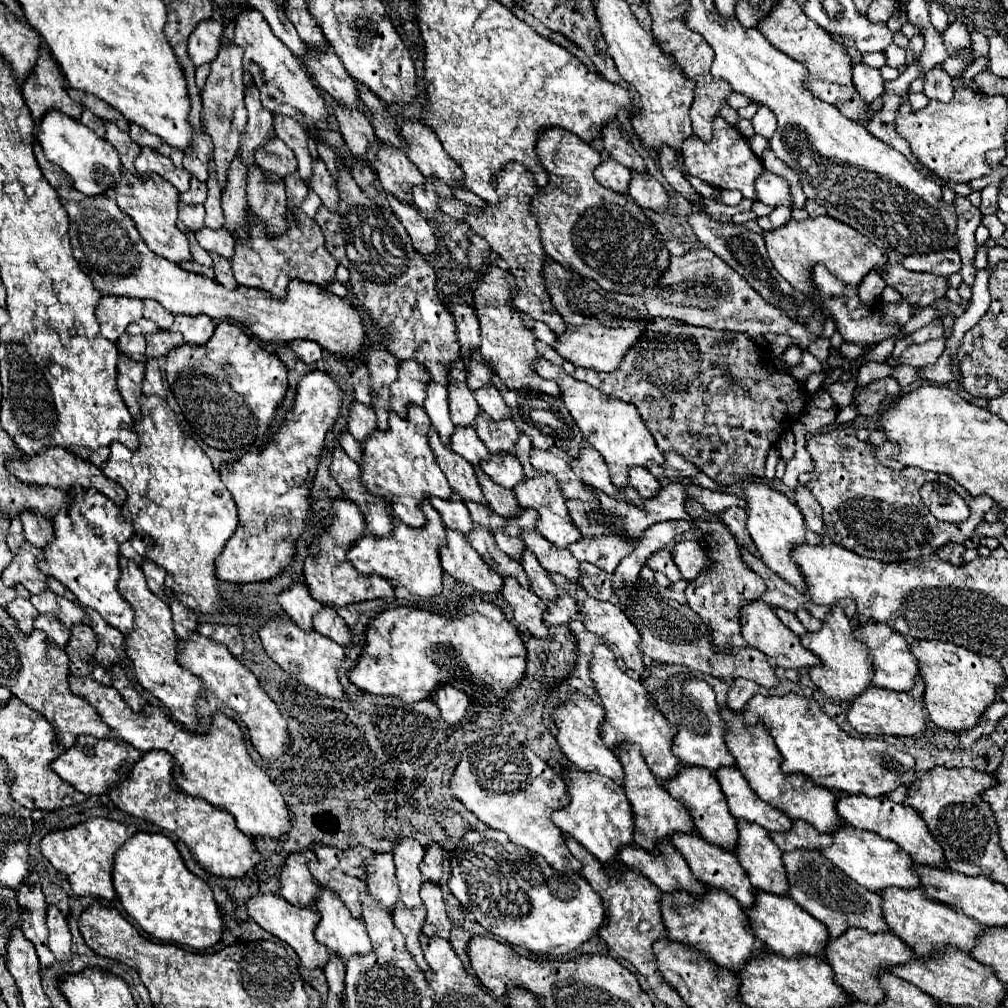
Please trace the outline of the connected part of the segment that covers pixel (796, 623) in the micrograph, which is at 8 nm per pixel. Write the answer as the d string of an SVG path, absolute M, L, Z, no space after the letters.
M775 609L775 613L777 613L777 617L781 619L781 623L785 625L785 627L789 627L793 633L797 633L799 637L803 635L803 633L807 633L807 629L801 625L801 621L791 613L791 611L785 611L785 609Z

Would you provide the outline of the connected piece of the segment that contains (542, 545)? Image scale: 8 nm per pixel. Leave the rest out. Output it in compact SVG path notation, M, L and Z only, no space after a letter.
M525 531L525 533L521 533L521 539L525 541L527 549L531 549L535 553L541 567L547 569L549 573L559 573L571 581L575 581L579 577L579 561L575 561L575 557L571 557L571 553L567 549L557 549L537 531L529 531L529 533Z

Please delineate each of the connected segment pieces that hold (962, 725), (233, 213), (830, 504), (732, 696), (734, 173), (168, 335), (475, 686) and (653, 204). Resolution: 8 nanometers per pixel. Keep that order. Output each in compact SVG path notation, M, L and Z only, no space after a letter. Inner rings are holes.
M913 639L909 651L917 657L921 677L925 681L925 709L935 721L935 725L949 731L971 729L987 705L997 697L997 689L1005 681L1005 673L995 657L973 653L965 647L959 647L949 641L931 641L931 639Z
M237 153L235 159L231 161L231 167L227 169L227 181L221 193L221 201L225 213L225 227L229 229L231 235L237 235L239 241L247 239L245 179L247 179L247 167L241 163L241 153Z
M835 427L827 433L815 433L807 439L807 453L815 469L807 489L823 507L823 521L827 537L863 557L879 561L913 561L933 555L945 543L963 543L971 537L983 515L995 505L989 497L971 497L967 491L947 475L927 473L923 469L893 471L873 457L873 447L855 437L853 427ZM927 481L939 481L950 486L967 501L971 515L963 523L943 523L931 515L921 501L919 489Z
M735 679L731 685L731 691L727 693L727 705L731 705L733 711L741 711L745 707L745 703L759 691L761 691L761 687L755 681Z
M717 117L713 121L711 143L703 143L697 139L685 139L681 145L681 157L683 157L683 165L689 175L709 181L711 187L717 187L717 189L737 189L741 191L745 199L757 201L755 179L763 173L761 159L751 151L747 137L743 137L739 129L729 125L725 119Z
M159 331L159 333L151 333L145 337L147 339L147 359L157 359L167 355L171 349L175 349L177 345L181 345L183 337L181 333L173 333L173 331Z
M477 595L463 597L453 617L435 615L413 607L387 609L369 621L365 637L363 653L359 655L353 669L347 671L347 677L355 687L371 695L393 695L401 701L415 703L429 699L439 685L451 683L457 689L463 689L473 701L487 705L503 699L505 689L515 687L525 673L525 647L519 629L505 619L497 605L483 601Z
M631 171L631 181L629 181L629 195L639 207L653 209L653 211L663 211L669 201L667 201L667 191L663 185L651 177L649 173L637 173Z

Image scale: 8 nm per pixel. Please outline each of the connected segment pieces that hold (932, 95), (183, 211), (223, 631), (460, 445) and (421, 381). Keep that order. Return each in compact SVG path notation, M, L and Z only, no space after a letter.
M935 65L931 71L925 73L925 95L929 99L937 99L937 101L945 101L949 103L953 99L953 79L943 73L941 65Z
M179 201L179 219L191 231L199 231L203 227L203 215L205 215L203 205L185 205L183 201Z
M199 623L197 631L201 635L207 635L223 645L227 645L227 649L233 655L241 655L243 653L243 637L239 633L239 627L235 625L215 625L215 623Z
M457 427L451 435L451 449L465 457L471 465L479 465L489 457L489 449L483 445L483 441L479 441L473 427Z
M405 359L399 361L399 377L395 383L391 383L389 393L391 393L391 409L399 415L407 413L407 407L411 403L423 405L425 401L425 389L429 383L427 369L415 361L415 359Z

